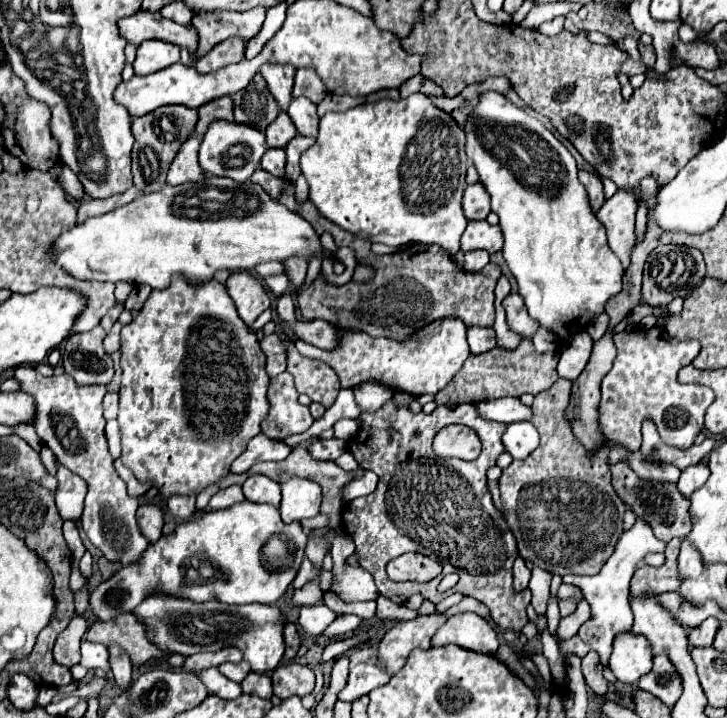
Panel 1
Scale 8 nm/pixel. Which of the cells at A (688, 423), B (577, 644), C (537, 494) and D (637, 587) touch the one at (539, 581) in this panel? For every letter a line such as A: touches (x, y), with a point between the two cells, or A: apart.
A: apart
B: apart
C: touches (543, 569)
D: apart

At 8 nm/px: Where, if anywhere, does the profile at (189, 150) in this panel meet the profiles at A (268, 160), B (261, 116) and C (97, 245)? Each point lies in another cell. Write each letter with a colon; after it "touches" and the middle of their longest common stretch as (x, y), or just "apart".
A: apart
B: apart
C: touches (186, 181)

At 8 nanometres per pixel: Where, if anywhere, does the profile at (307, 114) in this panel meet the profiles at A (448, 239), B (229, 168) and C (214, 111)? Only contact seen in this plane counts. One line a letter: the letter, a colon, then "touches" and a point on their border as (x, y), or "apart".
A: touches (318, 126)
B: apart
C: apart

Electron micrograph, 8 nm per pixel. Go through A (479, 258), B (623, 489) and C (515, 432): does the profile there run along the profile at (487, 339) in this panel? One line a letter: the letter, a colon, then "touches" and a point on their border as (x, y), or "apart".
A: apart
B: apart
C: apart

